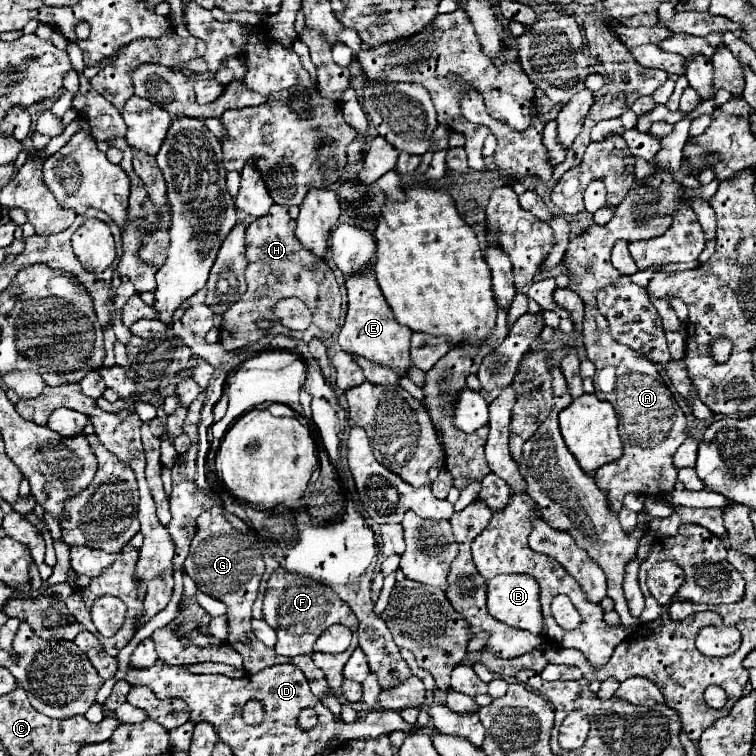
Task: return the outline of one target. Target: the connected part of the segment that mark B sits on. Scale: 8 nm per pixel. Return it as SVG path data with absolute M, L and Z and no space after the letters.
M503 574L487 582L487 608L493 618L509 626L539 634L543 630L543 614L539 604L539 584L527 574Z

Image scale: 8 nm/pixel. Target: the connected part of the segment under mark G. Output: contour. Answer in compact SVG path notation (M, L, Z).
M213 506L211 508L211 516L213 522L207 530L197 530L191 548L189 548L189 556L185 560L185 572L195 580L197 588L217 600L221 600L223 604L227 604L227 644L239 652L243 656L243 668L249 674L259 672L261 668L269 668L273 664L281 664L281 662L291 662L295 666L301 668L301 672L307 676L311 692L321 698L323 694L331 692L323 670L315 666L315 662L309 656L297 656L297 658L285 658L275 654L273 648L265 646L263 642L257 640L257 636L251 630L251 606L255 602L257 590L259 590L259 580L265 572L265 564L261 558L261 550L257 546L257 536L255 532L241 524L239 526L227 516L227 510L223 506Z

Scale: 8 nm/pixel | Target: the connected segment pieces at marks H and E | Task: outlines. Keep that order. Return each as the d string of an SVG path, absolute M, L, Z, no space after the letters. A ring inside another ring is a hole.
M273 204L269 214L257 218L253 224L247 226L245 232L247 262L249 262L245 268L247 292L235 304L231 304L231 308L223 314L223 324L219 328L223 348L237 350L251 342L257 342L267 334L275 334L257 328L257 320L271 320L275 302L289 296L301 298L313 312L313 322L309 330L301 332L301 340L309 340L309 338L327 340L337 330L339 314L341 314L341 292L335 274L333 270L329 270L323 258L309 252L295 238L293 230L295 230L295 220L289 216L287 208L279 204Z
M365 268L363 272L349 274L345 280L345 288L349 294L349 304L347 304L345 324L337 336L339 346L349 354L363 356L377 364L387 364L387 366L395 368L397 374L405 374L407 368L411 366L409 338L413 332L411 332L411 328L405 328L395 322L393 312L379 290L373 268Z

